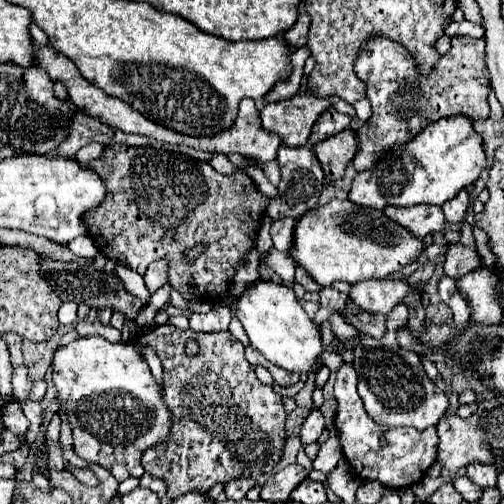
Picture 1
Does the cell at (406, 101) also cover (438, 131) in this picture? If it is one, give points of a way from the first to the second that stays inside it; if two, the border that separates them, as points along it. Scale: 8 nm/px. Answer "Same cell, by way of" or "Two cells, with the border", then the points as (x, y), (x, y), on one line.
Two cells, with the border (382, 153), (406, 144), (411, 138), (419, 134), (425, 126), (431, 125), (431, 122), (438, 122), (441, 118), (461, 115), (474, 121)

